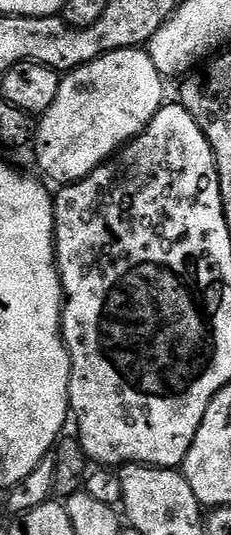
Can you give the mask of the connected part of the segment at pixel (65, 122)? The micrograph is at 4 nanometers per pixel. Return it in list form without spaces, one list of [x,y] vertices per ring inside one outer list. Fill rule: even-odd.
[[[142,48],[113,50],[86,66],[69,71],[62,78],[60,92],[56,92],[52,108],[41,115],[38,124],[38,137],[34,139],[32,153],[38,157],[39,168],[57,184],[79,182],[88,176],[97,166],[114,157],[154,119],[158,109],[164,105],[162,85],[162,75],[156,72],[156,64],[152,64],[149,53]]]

